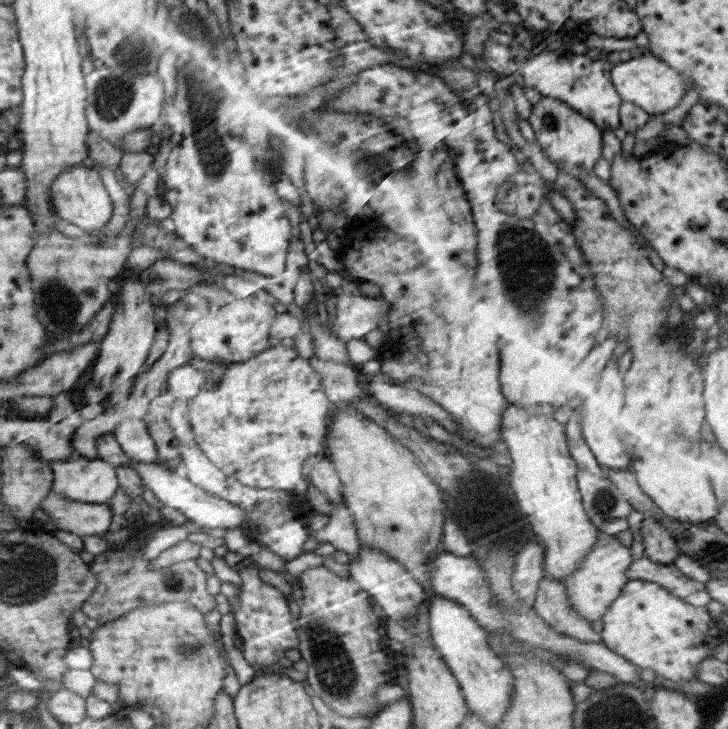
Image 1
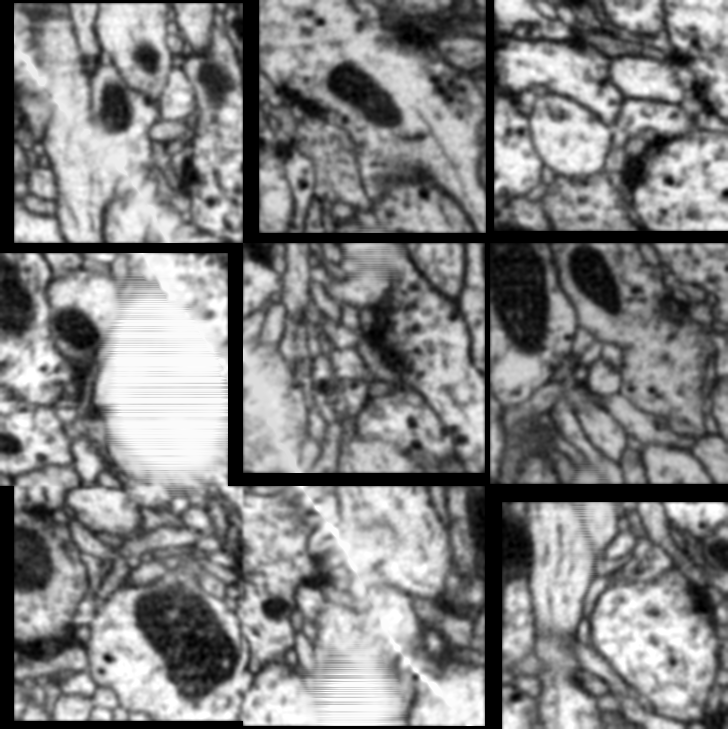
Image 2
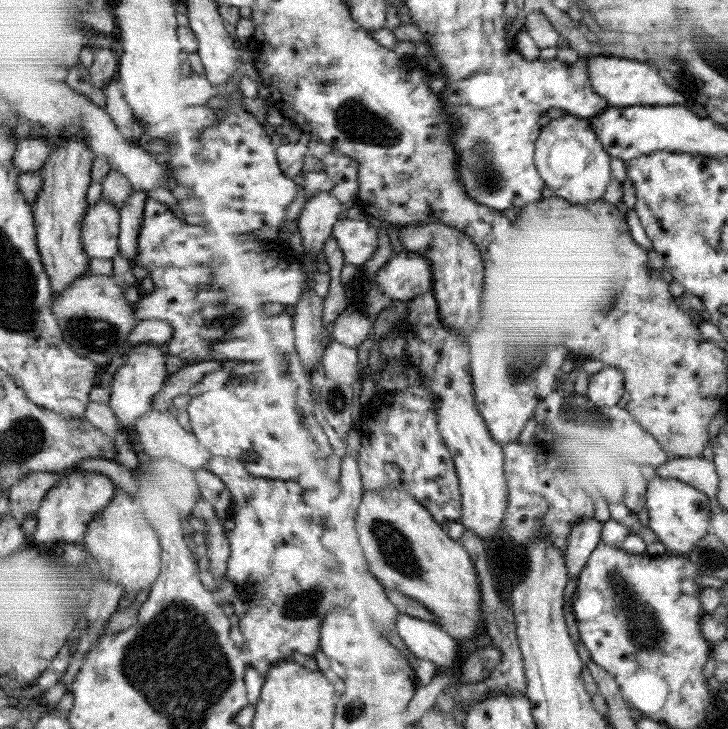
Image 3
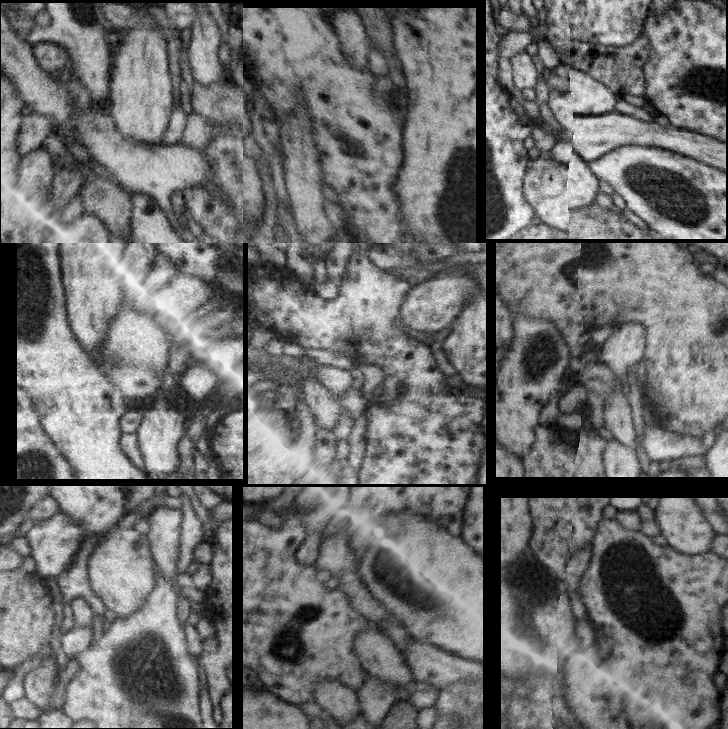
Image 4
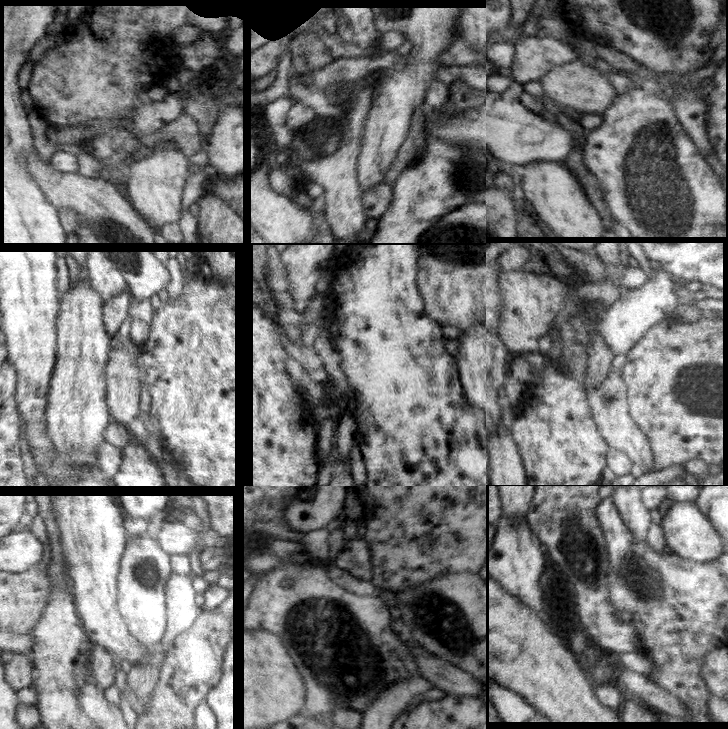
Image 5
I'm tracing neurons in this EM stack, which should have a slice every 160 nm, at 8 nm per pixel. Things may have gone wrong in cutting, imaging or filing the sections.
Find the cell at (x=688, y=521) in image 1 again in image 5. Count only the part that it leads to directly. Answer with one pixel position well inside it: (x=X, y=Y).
(x=687, y=531)

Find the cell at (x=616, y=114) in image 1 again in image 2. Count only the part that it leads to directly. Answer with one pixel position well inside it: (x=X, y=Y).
(x=506, y=164)

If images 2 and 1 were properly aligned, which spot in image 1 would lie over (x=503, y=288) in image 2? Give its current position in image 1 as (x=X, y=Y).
(x=517, y=294)

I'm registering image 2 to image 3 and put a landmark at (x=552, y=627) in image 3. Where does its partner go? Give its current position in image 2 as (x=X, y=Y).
(x=565, y=636)

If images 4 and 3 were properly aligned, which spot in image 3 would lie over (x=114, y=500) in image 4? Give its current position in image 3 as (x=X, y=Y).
(x=122, y=471)

